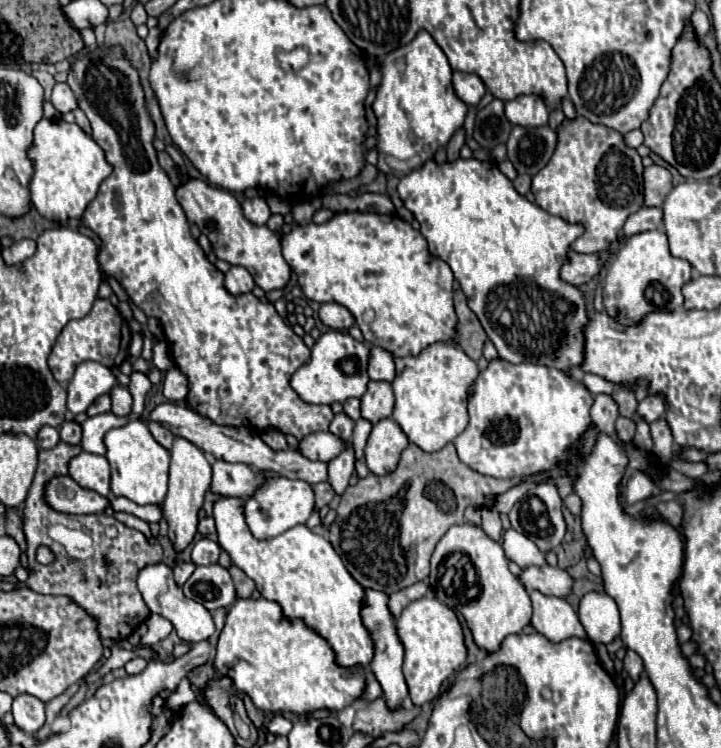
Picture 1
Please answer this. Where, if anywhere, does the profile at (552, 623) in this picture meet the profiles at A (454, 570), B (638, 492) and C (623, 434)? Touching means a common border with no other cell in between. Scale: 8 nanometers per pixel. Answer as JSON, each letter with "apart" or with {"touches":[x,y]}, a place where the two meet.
{"A":{"touches":[531,607]},"B":"apart","C":"apart"}

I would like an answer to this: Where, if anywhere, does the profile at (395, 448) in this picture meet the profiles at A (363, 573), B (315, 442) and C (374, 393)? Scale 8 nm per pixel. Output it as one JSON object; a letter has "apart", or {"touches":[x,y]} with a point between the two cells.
{"A":{"touches":[394,468]},"B":"apart","C":{"touches":[381,419]}}

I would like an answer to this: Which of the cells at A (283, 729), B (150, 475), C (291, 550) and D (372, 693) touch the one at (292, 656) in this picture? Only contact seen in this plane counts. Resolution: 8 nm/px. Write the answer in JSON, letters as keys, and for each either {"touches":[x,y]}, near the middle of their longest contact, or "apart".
{"A":{"touches":[277,713]},"B":"apart","C":{"touches":[315,632]},"D":{"touches":[365,684]}}

